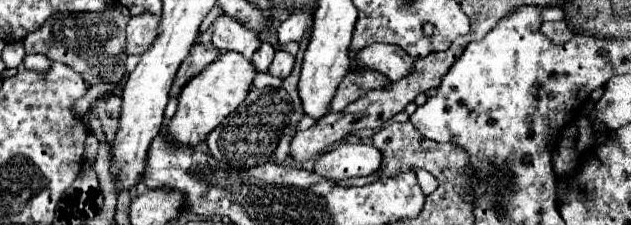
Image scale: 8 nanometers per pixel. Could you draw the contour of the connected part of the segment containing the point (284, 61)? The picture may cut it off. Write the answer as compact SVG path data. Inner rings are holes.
M277 50L271 66L269 66L269 74L271 76L279 76L279 78L287 78L293 70L293 64L295 64L295 58L285 52L285 50Z

